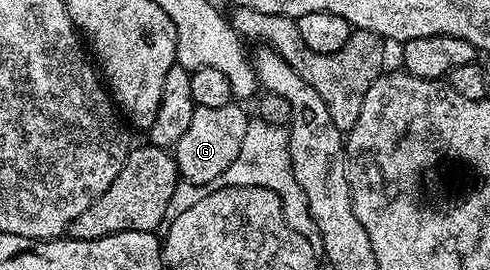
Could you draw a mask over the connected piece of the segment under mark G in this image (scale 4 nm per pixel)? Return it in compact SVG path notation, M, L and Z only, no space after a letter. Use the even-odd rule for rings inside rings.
M239 104L225 108L201 108L196 106L193 120L189 120L189 132L173 148L173 157L178 164L180 177L191 183L207 183L229 168L229 164L241 152L241 140L249 121L249 115Z

